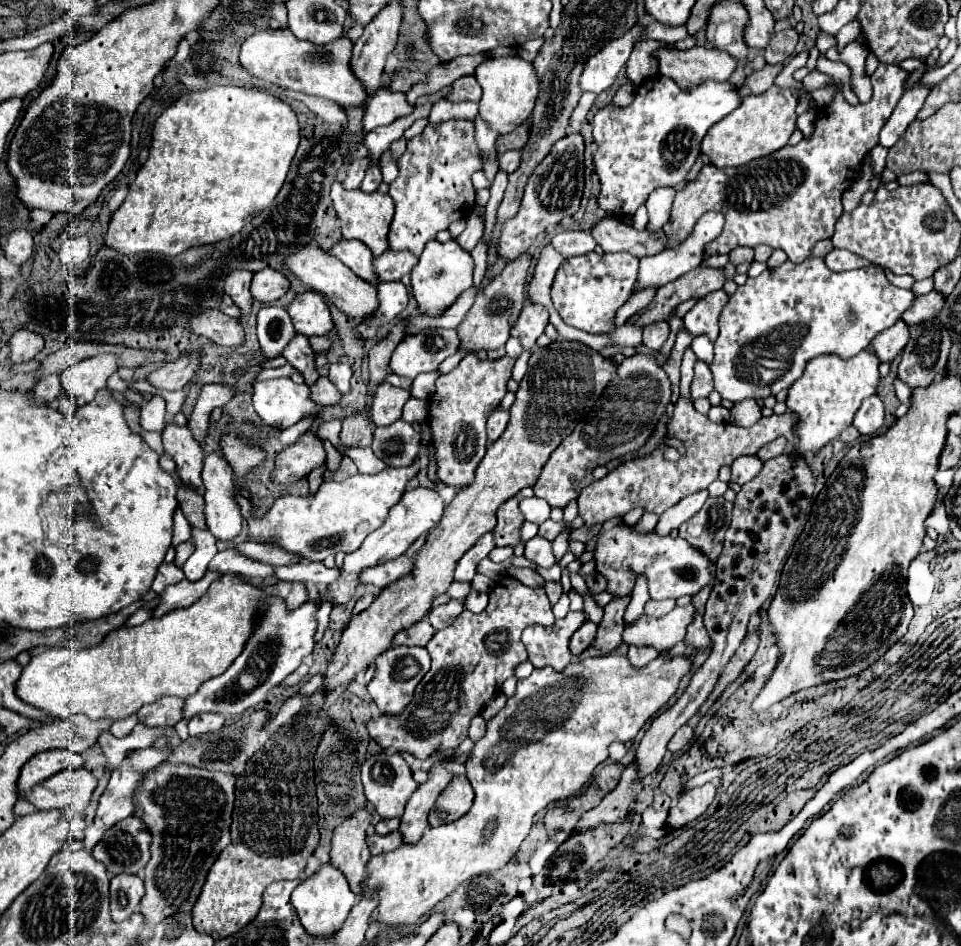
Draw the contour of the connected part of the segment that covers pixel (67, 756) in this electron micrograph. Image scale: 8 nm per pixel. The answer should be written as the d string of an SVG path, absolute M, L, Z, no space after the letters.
M56 749L56 751L44 751L44 753L38 753L34 755L24 767L22 767L22 773L20 773L20 779L18 779L18 797L24 799L26 793L46 781L48 777L52 777L54 773L58 771L64 771L64 769L78 769L82 767L82 757L78 753L72 753L68 749Z

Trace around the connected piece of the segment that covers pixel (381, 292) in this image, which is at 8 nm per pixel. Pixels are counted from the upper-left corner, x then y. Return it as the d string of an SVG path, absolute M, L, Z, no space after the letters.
M402 281L380 283L378 285L378 301L380 301L380 307L376 309L374 317L368 323L382 327L382 325L392 323L394 317L404 311L404 307L408 305L408 289L404 287Z

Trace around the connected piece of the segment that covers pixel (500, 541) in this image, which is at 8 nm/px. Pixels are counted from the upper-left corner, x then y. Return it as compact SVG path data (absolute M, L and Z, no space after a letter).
M510 497L506 503L500 505L500 509L498 509L498 525L494 527L494 541L496 541L496 545L506 545L504 541L510 541L510 543L514 541L514 547L516 547L516 541L522 541L520 539L520 529L524 525L524 515L522 515L518 503L520 503L518 497Z

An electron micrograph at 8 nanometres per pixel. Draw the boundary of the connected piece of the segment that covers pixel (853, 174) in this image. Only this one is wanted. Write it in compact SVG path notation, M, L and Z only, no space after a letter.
M880 63L872 75L872 103L866 105L850 105L842 97L842 81L834 79L830 85L836 87L836 95L828 107L820 109L810 139L794 147L786 145L740 167L718 169L714 165L704 165L692 183L678 189L670 219L662 227L664 235L668 241L680 243L690 235L702 213L718 211L724 215L726 225L722 235L706 245L708 255L730 253L740 245L756 247L766 243L772 249L782 249L788 261L802 263L810 257L818 241L834 235L834 225L842 215L840 197L858 177L858 169L868 151L878 145L882 125L906 91L906 79L908 71L898 65Z

